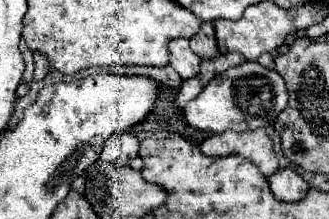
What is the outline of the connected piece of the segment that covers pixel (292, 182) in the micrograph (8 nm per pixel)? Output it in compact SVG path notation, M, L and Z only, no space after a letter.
M282 168L278 170L276 174L272 174L268 178L270 182L270 188L272 188L272 194L278 198L278 200L284 200L284 202L298 202L306 196L308 192L308 184L306 180L292 168Z

